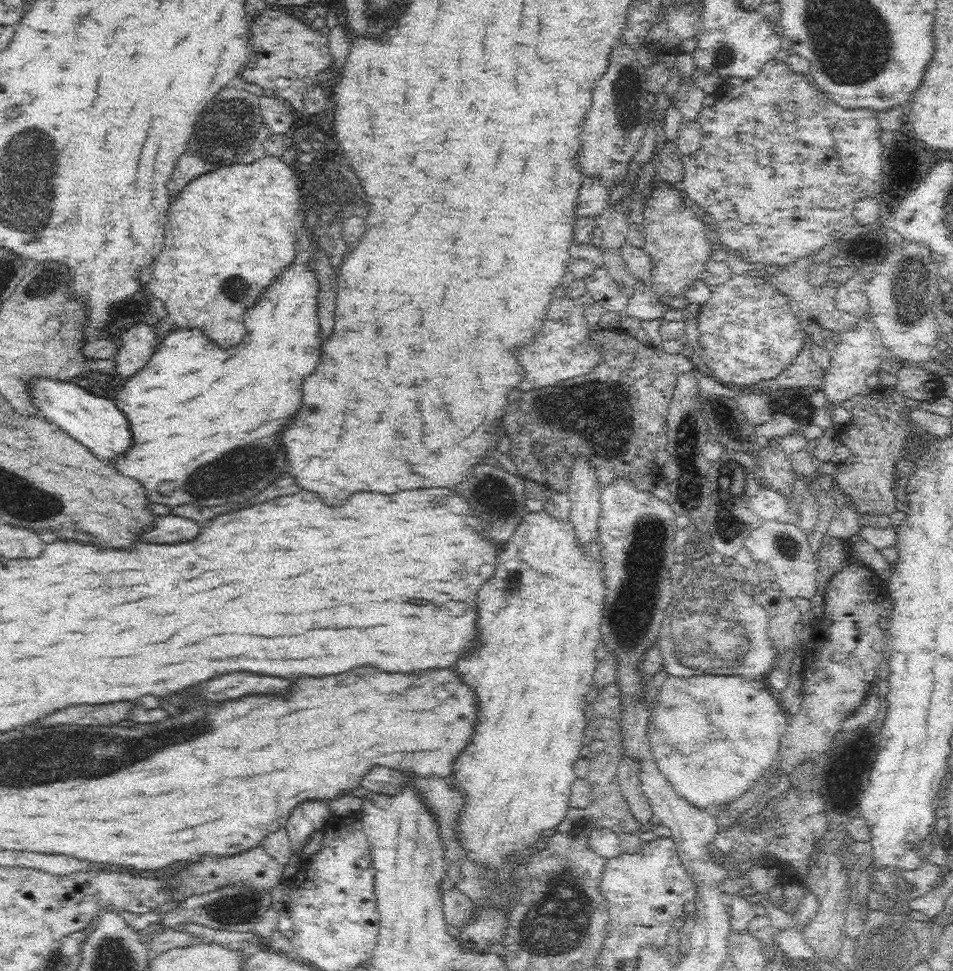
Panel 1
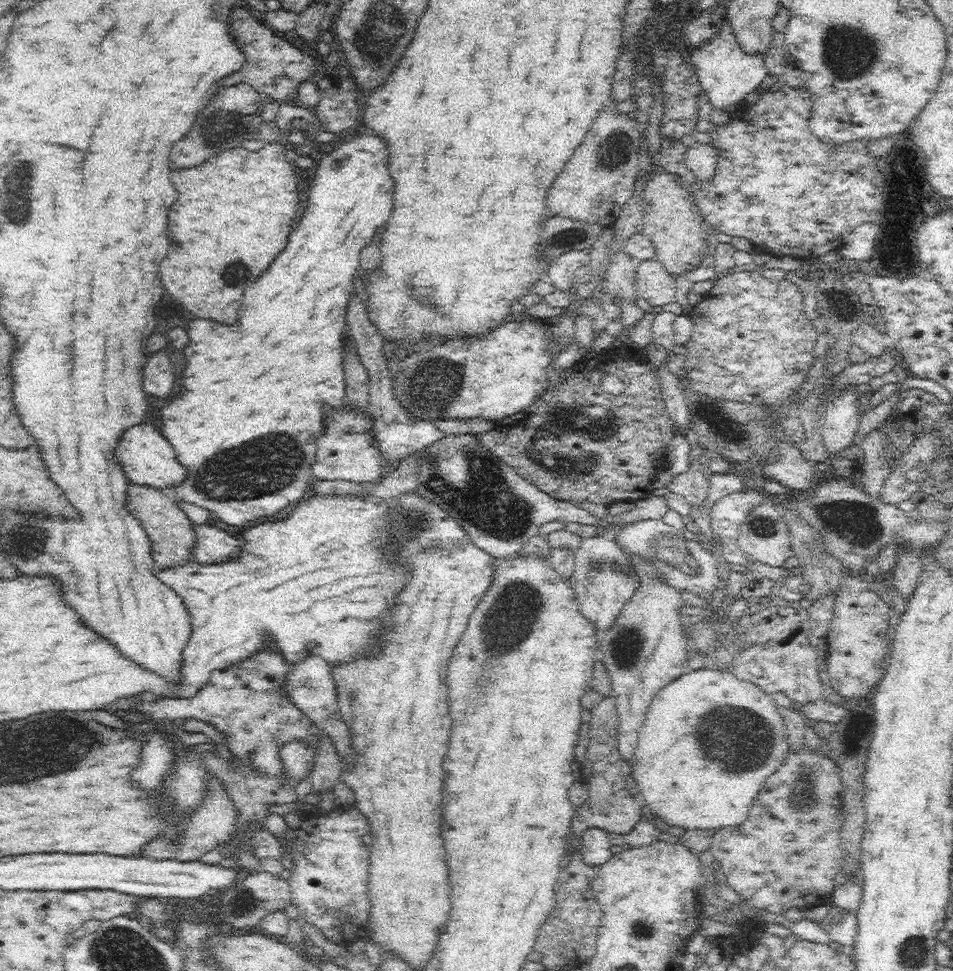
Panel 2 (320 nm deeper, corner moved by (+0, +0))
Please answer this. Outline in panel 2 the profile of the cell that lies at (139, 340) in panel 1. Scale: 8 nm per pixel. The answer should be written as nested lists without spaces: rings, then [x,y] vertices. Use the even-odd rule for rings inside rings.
[[[164,350],[154,352],[142,368],[142,388],[144,388],[144,392],[164,398],[164,396],[170,394],[172,382],[174,382],[174,372],[172,372],[168,354]]]

